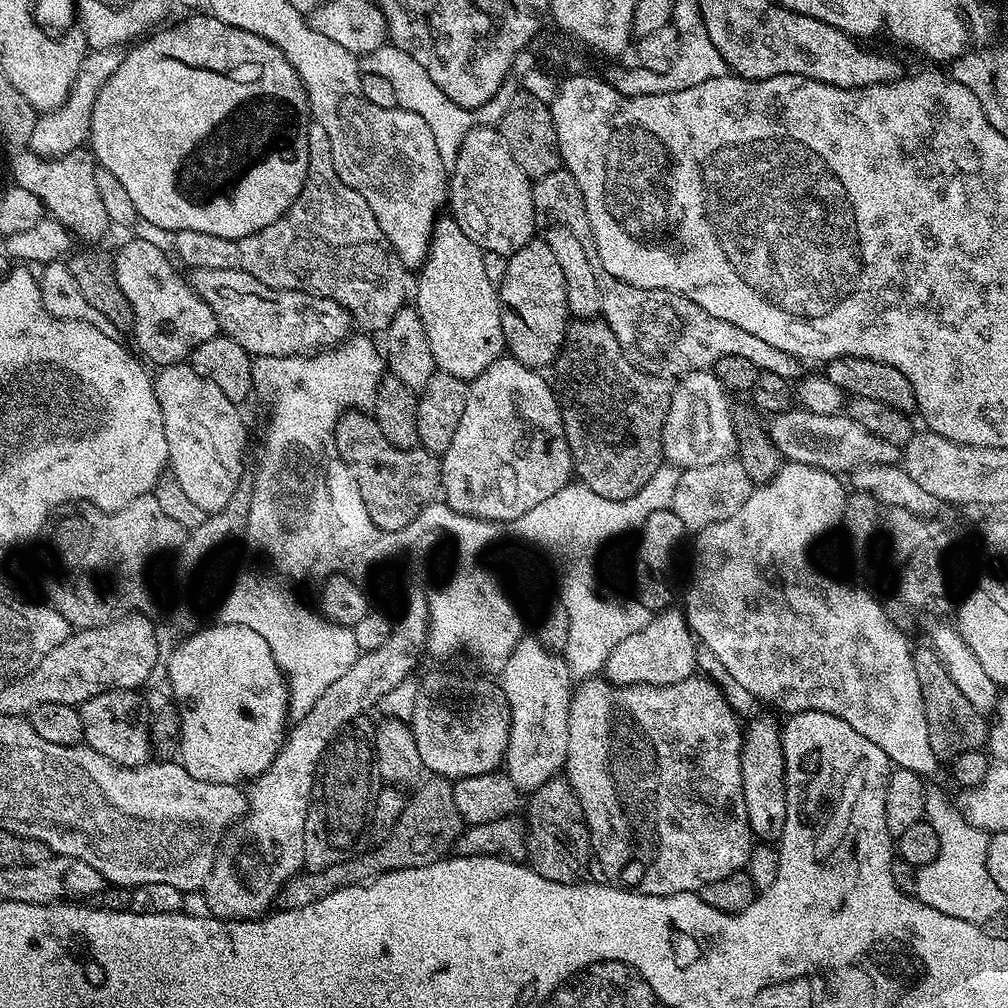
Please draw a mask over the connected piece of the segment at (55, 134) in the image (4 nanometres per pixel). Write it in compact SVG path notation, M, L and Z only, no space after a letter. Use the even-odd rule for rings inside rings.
M123 47L96 48L89 51L82 66L76 71L74 86L63 106L52 112L37 115L30 145L31 151L37 152L39 156L51 158L66 154L75 148L83 148L89 143L88 131L94 114L94 102L98 102L98 90L102 90L102 86L106 86L110 74L114 74L114 70L118 70L118 66L122 66L124 54Z

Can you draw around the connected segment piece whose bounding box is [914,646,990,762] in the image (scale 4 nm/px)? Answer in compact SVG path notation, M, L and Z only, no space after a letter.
M931 647L916 648L914 652L914 670L918 674L918 686L922 690L922 702L926 714L926 726L930 738L930 750L937 761L951 762L958 754L966 754L970 750L981 750L988 742L989 721L985 713L974 710L970 702L950 682L950 674Z

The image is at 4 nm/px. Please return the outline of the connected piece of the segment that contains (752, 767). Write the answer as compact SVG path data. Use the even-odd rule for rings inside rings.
M756 716L742 728L744 745L740 747L742 762L742 790L746 798L746 814L753 837L760 842L779 841L786 826L786 790L784 789L784 751L782 750L782 728L768 716Z

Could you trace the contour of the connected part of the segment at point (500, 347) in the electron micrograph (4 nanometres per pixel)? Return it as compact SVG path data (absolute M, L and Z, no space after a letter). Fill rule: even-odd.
M440 218L432 230L432 247L428 257L419 269L420 281L414 284L414 307L426 326L426 338L430 338L430 354L441 372L453 374L460 380L470 382L490 366L498 357L505 355L504 335L502 334L502 314L500 313L500 294L497 285L486 278L482 263L485 251L466 238L462 226L451 218Z

